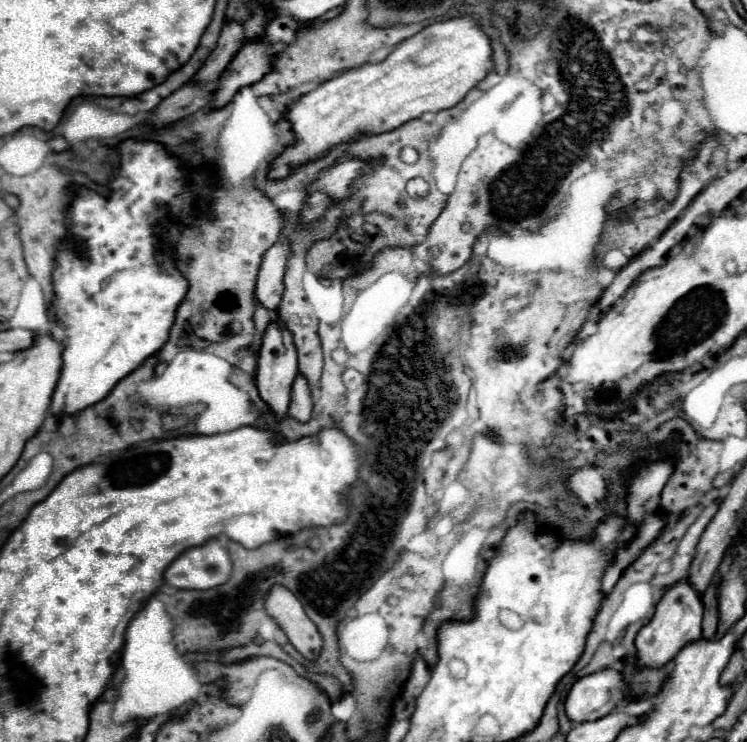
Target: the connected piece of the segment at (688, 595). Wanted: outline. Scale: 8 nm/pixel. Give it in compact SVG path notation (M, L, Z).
M683 578L675 586L667 588L661 602L657 604L653 620L649 624L645 624L635 638L637 666L639 668L663 668L665 664L669 664L673 660L673 656L677 656L677 652L685 644L701 638L701 618L703 618L701 598L699 598L697 590L693 590L687 584L687 578Z

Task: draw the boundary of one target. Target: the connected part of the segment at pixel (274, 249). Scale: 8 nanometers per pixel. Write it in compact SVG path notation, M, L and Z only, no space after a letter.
M281 238L263 256L259 276L257 276L257 286L255 286L255 300L267 310L277 310L281 302L287 254L289 254L289 242Z

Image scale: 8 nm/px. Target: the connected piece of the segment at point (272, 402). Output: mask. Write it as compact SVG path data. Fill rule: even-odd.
M273 320L263 338L261 338L261 350L259 350L259 360L257 360L257 376L255 376L255 384L259 390L259 396L267 402L271 414L281 422L287 416L289 410L289 402L291 402L291 386L293 380L297 378L299 370L297 370L297 350L291 338L291 332L285 330L285 326L277 320Z

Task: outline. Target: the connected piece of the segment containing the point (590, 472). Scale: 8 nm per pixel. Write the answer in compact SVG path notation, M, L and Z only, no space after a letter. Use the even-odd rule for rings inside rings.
M591 466L577 468L565 480L565 488L571 494L575 494L581 502L585 502L587 506L595 506L607 494L607 482L605 482L605 478L595 468L591 468Z

